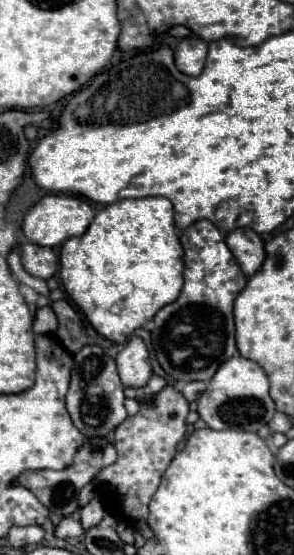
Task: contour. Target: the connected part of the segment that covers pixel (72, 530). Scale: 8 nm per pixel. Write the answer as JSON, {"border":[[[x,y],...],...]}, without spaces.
{"border":[[[68,516],[56,526],[56,536],[58,538],[78,538],[82,534],[84,534],[84,528],[82,528],[82,524],[76,516]]]}

